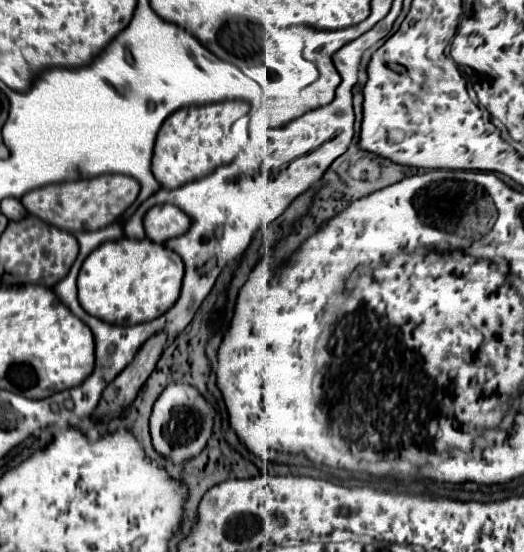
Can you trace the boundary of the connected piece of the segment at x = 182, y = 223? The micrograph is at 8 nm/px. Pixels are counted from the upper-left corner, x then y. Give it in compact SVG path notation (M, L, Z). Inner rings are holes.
M170 203L156 205L144 215L146 237L154 243L166 243L168 239L184 235L188 227L190 227L190 217Z

